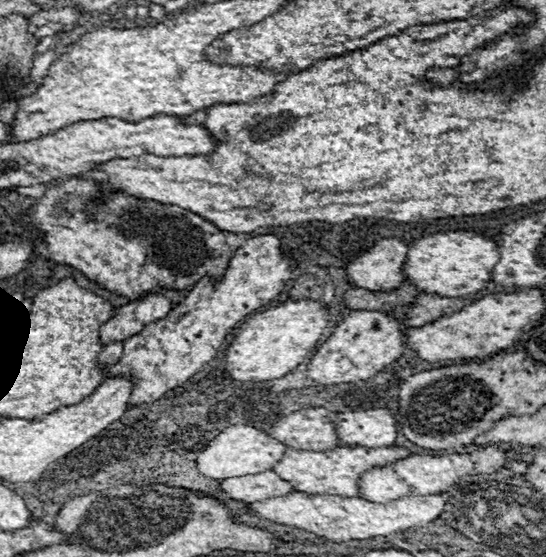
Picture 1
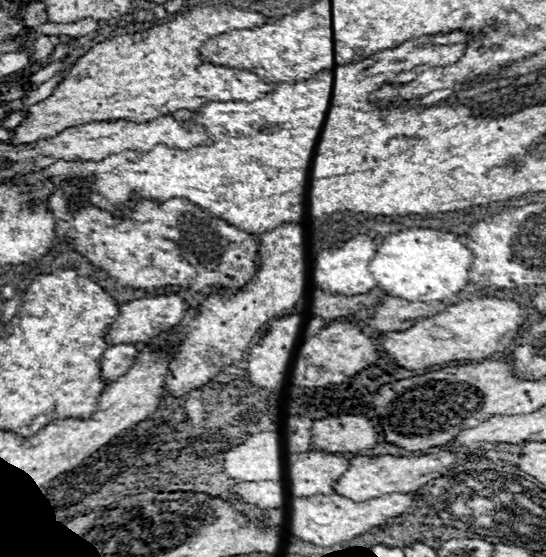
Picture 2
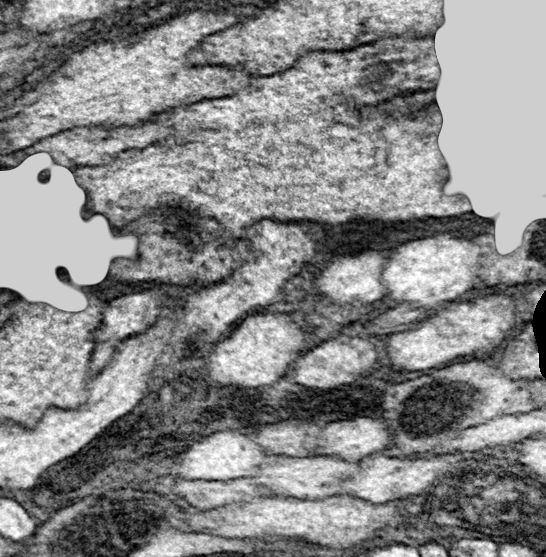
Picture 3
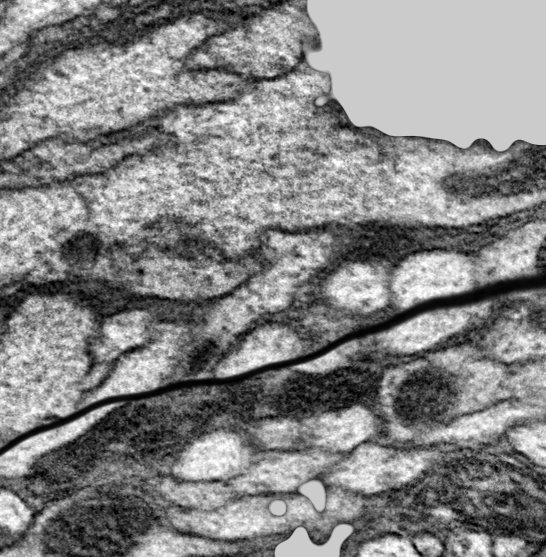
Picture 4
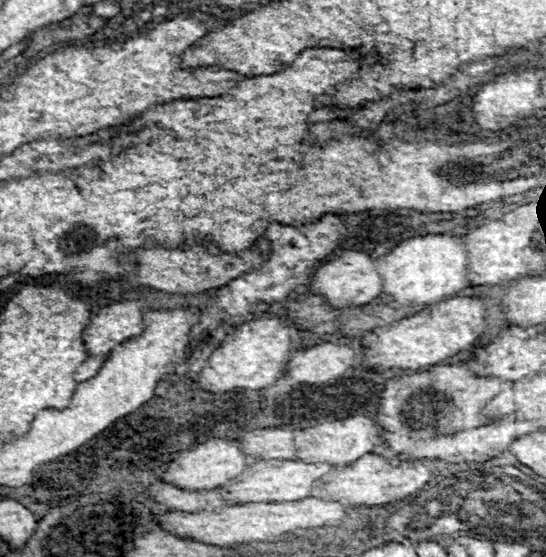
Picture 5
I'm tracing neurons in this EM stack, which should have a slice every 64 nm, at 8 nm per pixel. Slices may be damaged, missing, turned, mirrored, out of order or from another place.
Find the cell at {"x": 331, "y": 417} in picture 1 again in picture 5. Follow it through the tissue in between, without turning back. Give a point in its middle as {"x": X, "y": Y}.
{"x": 260, "y": 445}

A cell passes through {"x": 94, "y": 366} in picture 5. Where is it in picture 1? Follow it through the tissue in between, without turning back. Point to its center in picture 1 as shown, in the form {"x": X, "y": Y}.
{"x": 112, "y": 355}

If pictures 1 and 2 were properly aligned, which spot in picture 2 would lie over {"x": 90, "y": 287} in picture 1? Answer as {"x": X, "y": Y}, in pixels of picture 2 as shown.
{"x": 95, "y": 277}

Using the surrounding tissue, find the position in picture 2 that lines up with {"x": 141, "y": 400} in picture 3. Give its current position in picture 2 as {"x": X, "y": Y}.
{"x": 163, "y": 405}

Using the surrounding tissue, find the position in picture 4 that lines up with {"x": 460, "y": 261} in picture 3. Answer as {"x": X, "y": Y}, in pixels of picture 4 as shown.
{"x": 468, "y": 276}

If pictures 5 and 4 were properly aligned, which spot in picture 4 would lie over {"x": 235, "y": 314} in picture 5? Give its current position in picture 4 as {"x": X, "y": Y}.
{"x": 238, "y": 323}

